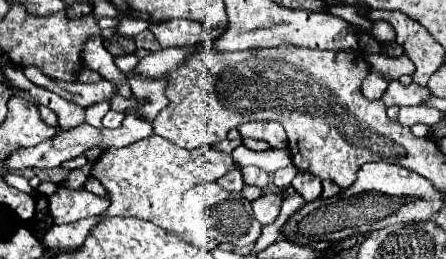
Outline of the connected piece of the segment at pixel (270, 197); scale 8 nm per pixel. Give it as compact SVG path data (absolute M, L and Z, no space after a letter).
M263 193L257 201L253 201L253 213L255 213L255 219L261 223L261 225L269 225L277 219L279 215L279 205L281 205L283 197L281 195L275 195L275 193Z

